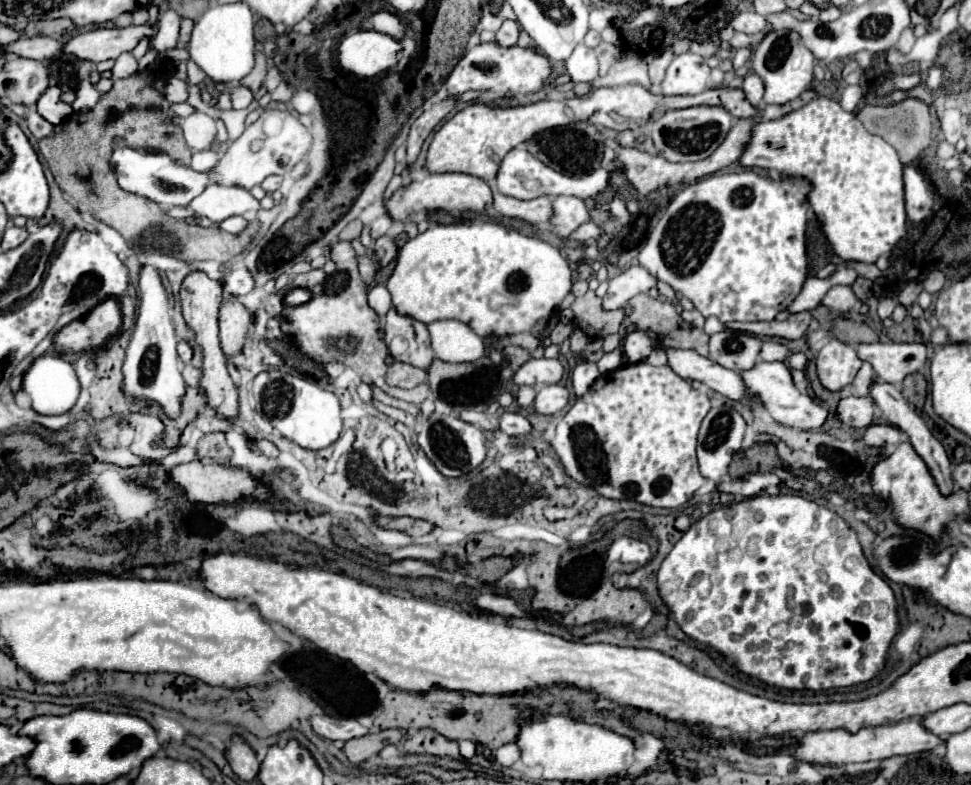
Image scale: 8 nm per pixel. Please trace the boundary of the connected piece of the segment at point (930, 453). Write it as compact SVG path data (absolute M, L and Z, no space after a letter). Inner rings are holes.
M878 382L878 384L874 384L874 386L870 388L870 396L872 396L874 404L878 406L878 410L884 414L884 418L886 418L892 426L900 428L900 430L908 436L910 444L914 446L914 450L918 452L918 456L926 462L926 466L928 466L928 470L930 470L930 474L932 474L932 478L936 480L940 494L942 494L942 496L950 496L950 494L954 492L954 480L952 480L950 458L946 456L942 444L930 434L930 430L928 430L928 426L924 424L924 420L910 408L910 404L908 404L906 398L902 396L900 388L898 388L898 386L890 386L890 384L882 384L882 382Z

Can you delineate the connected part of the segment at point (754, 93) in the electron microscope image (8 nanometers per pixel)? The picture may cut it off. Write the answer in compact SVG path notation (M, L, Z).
M756 74L746 76L746 80L744 80L744 84L742 84L742 90L744 90L748 102L750 102L754 108L762 104L762 98L764 98L764 92L766 92L766 86L764 86L762 78L758 78Z

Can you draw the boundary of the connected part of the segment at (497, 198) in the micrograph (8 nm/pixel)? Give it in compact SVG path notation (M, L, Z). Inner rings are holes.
M494 188L494 208L510 218L524 220L528 224L548 224L552 218L552 196L538 196L534 200L518 200L504 196Z

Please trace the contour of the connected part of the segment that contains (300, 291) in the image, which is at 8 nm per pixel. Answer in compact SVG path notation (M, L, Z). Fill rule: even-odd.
M290 288L284 294L284 304L286 306L300 306L312 300L312 292L306 288Z

